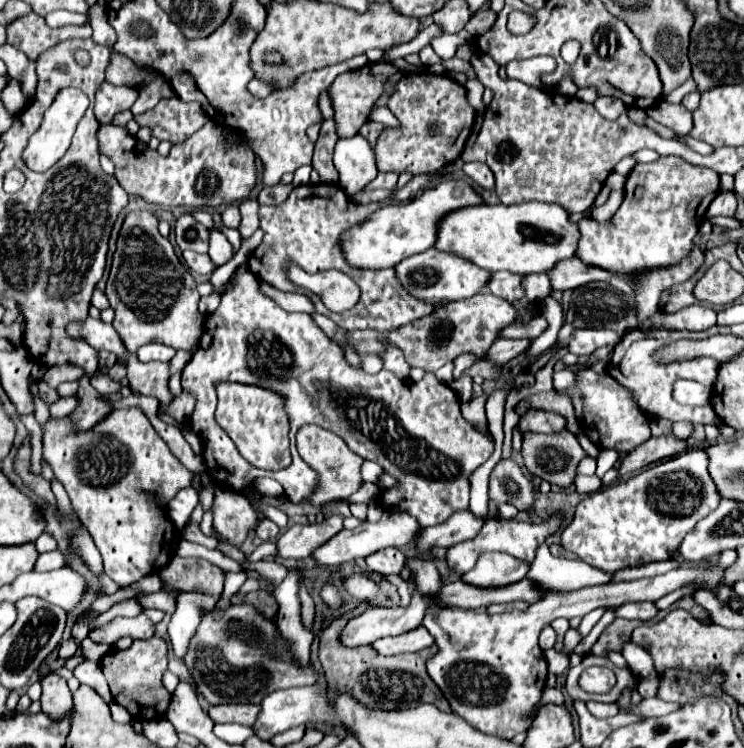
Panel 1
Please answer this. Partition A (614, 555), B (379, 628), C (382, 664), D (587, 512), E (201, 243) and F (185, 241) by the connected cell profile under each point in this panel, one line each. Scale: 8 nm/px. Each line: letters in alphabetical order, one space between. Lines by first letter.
A D
B
C
E F

